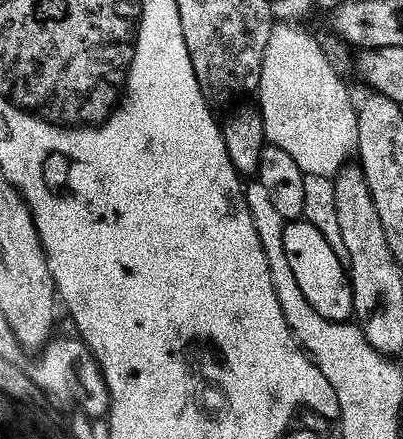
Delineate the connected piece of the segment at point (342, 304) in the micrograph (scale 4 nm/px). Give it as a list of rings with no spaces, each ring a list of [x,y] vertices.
[[[292,220],[285,226],[288,227],[278,234],[278,240],[282,248],[286,248],[289,275],[294,284],[298,284],[302,296],[306,296],[310,308],[314,308],[318,316],[326,316],[326,320],[349,321],[353,317],[352,283],[341,255],[336,254],[330,244],[326,244],[326,236],[322,236],[322,232],[314,228],[314,224]]]

